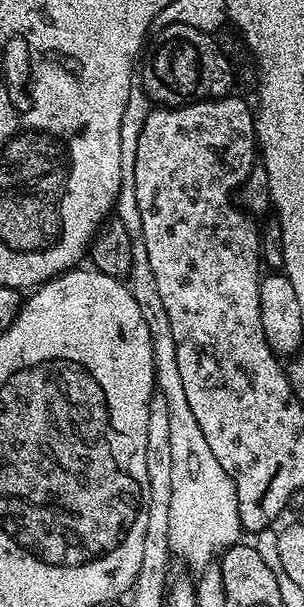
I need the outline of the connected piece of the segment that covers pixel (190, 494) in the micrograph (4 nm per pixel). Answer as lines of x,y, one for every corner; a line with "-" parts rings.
135,238
133,242
128,286
144,316
144,325
148,325
154,346
156,387
168,401
168,417
172,421
172,501
168,524
170,550
188,566
201,569
207,567
223,549
233,547
243,538
236,489
232,477
224,473
224,465
216,461
208,441
204,439
204,433
200,433
200,425
196,425
192,409
188,409
184,381
180,381
180,369
176,365
176,341
172,341
172,324
168,321
168,313
164,313
160,289
156,289
156,273
152,273
152,265
148,265
148,253
142,238

